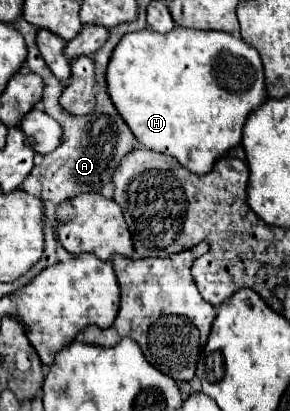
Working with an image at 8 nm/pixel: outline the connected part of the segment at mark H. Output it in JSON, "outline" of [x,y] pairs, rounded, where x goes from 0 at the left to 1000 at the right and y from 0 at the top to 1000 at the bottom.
{"outline":[[[607,66],[579,85],[497,71],[421,90],[372,153],[372,226],[469,338],[545,372],[593,377],[621,401],[676,426],[724,421],[738,397],[834,343],[834,314],[855,280],[917,241],[910,168],[890,124],[848,100],[772,75],[676,75]]]}

